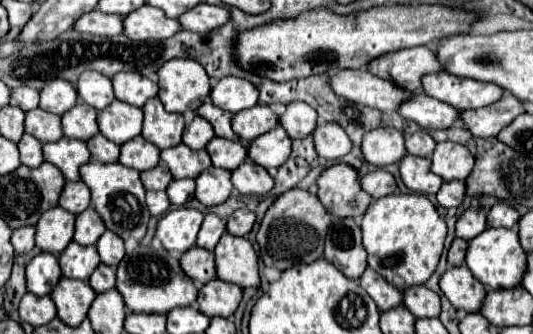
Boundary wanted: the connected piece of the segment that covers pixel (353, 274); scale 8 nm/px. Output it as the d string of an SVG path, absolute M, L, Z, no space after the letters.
M335 217L325 237L325 259L345 277L359 279L367 267L367 253L361 243L361 229L351 217Z

